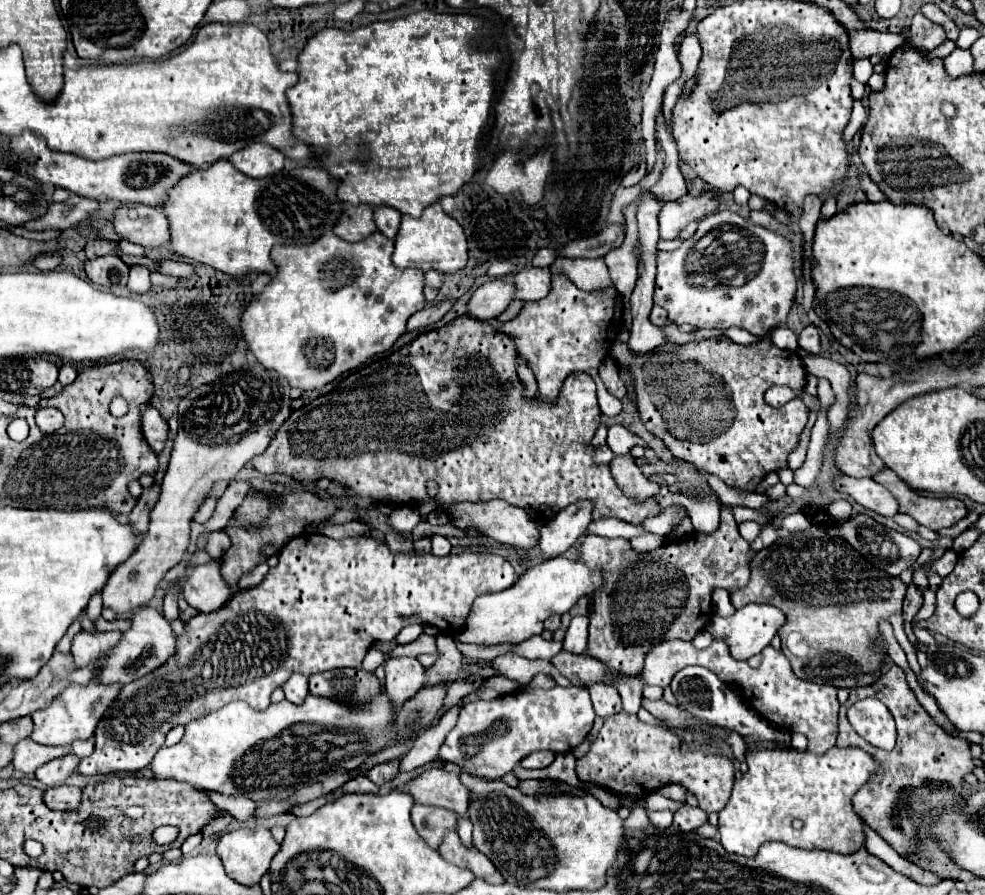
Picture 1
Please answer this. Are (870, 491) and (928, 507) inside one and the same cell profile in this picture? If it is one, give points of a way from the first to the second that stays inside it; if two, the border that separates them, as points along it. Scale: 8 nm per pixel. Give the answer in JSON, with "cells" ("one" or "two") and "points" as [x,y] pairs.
{"cells":"two","points":[[873,478],[878,484],[888,489],[888,492],[897,500],[899,512]]}

